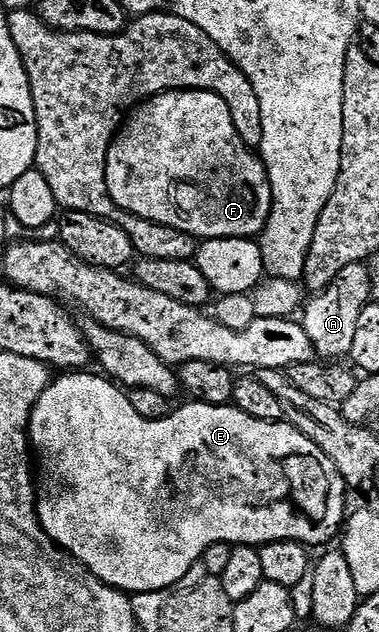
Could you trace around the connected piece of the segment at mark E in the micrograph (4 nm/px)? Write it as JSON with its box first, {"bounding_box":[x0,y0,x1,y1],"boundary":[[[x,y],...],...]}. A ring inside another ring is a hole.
{"bounding_box":[28,370,348,594],"boundary":[[[74,370],[69,374],[59,375],[62,376],[59,380],[58,377],[51,379],[50,385],[44,390],[44,394],[40,394],[36,406],[30,411],[28,439],[37,463],[39,460],[46,471],[36,480],[38,520],[42,528],[67,554],[75,556],[109,588],[118,588],[127,594],[166,592],[178,586],[173,584],[183,583],[188,570],[192,570],[192,566],[199,563],[202,555],[214,544],[261,546],[277,540],[295,540],[297,544],[315,546],[314,544],[326,544],[334,535],[339,535],[348,516],[347,486],[342,475],[336,470],[332,458],[328,458],[328,454],[324,454],[324,450],[320,450],[316,442],[304,438],[304,434],[300,434],[300,430],[296,430],[291,424],[277,420],[264,422],[233,406],[212,406],[201,402],[190,402],[194,404],[186,404],[183,408],[175,407],[162,420],[146,420],[132,408],[129,395],[119,385],[105,375],[97,375],[93,376],[90,370]]]}

